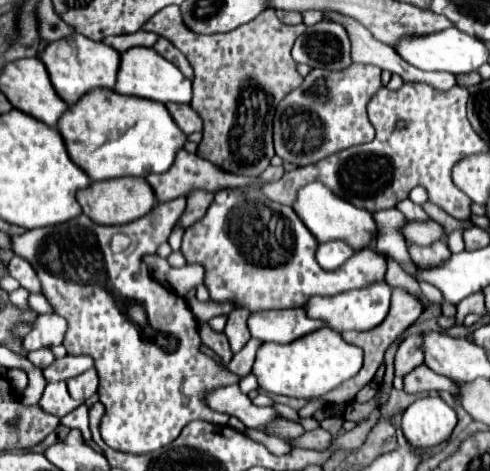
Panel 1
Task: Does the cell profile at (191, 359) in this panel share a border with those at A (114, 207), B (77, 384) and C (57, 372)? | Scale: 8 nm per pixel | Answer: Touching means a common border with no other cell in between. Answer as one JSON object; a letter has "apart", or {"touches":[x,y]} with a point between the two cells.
{"A":{"touches":[116,226]},"B":{"touches":[98,378]},"C":{"touches":[84,354]}}

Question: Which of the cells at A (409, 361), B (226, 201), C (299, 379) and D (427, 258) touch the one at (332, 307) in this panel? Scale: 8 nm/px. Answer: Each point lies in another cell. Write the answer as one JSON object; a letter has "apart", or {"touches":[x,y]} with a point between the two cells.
{"A":"apart","B":{"touches":[342,291]},"C":{"touches":[334,329]},"D":"apart"}

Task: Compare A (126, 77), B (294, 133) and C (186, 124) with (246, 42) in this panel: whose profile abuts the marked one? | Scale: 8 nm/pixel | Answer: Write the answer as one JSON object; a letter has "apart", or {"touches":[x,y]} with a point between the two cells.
{"A":{"touches":[192,93]},"B":{"touches":[275,112]},"C":{"touches":[199,115]}}

